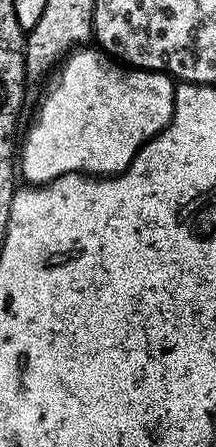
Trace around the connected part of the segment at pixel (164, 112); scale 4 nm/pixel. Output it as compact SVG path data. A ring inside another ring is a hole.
M76 48L63 59L58 67L57 73L50 79L51 87L47 90L47 95L43 98L43 103L39 106L39 111L35 114L35 123L27 130L27 139L21 142L21 153L17 158L17 166L21 171L21 178L27 184L42 184L52 182L55 178L60 178L66 174L86 174L88 176L114 176L123 174L129 168L129 164L137 156L137 152L150 138L156 138L163 129L171 123L173 108L175 107L175 87L176 79L170 74L165 74L161 70L136 70L120 64L110 54L102 49L87 50L91 48Z

